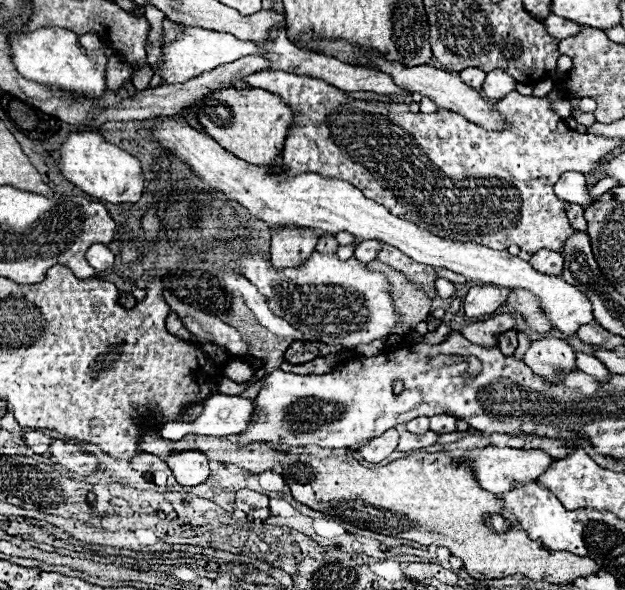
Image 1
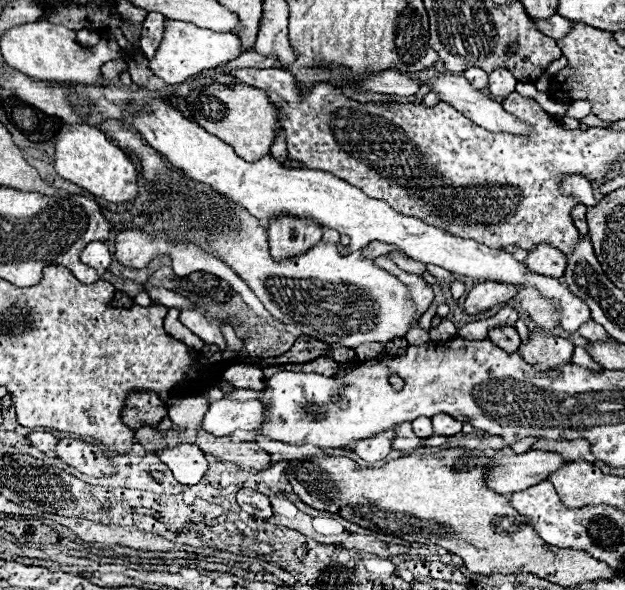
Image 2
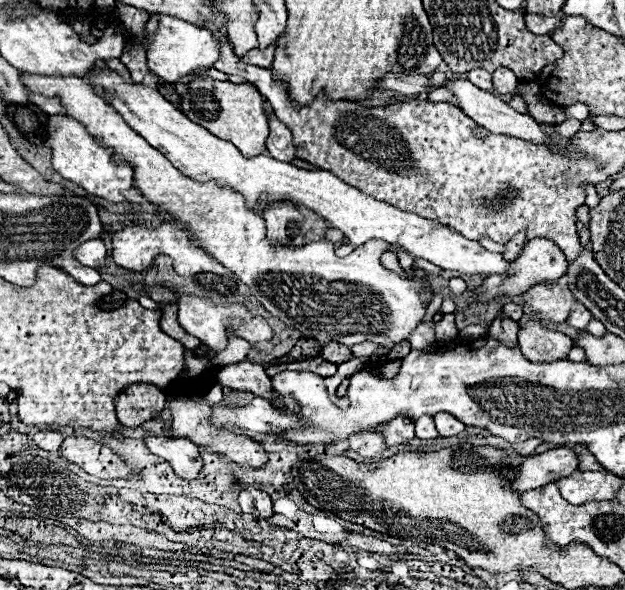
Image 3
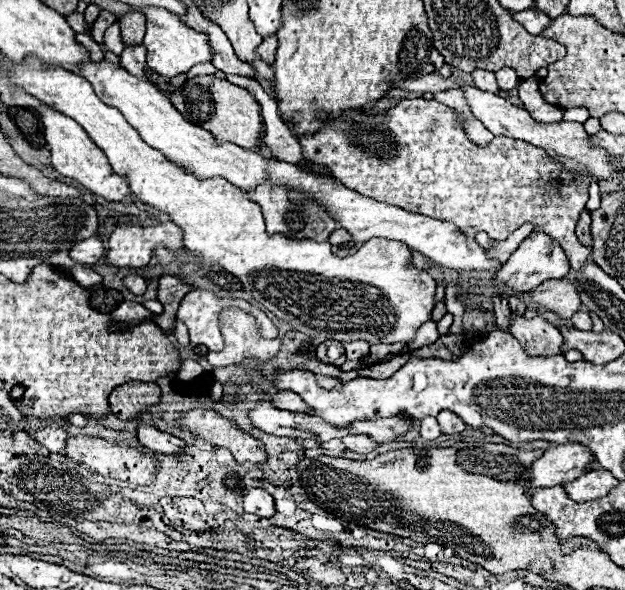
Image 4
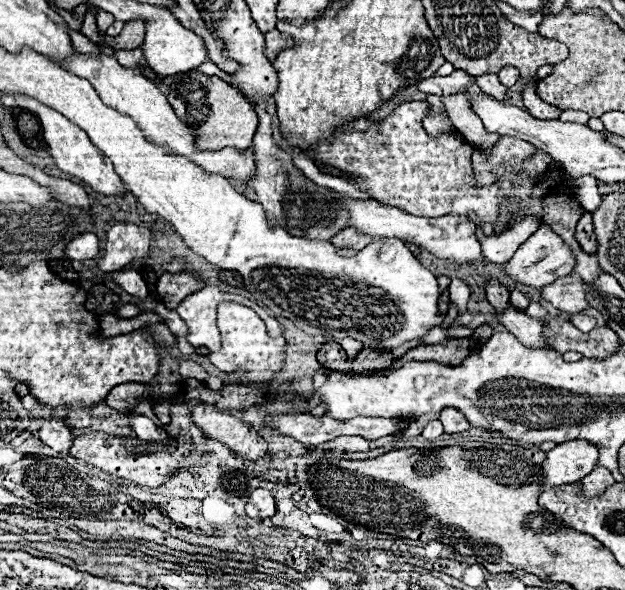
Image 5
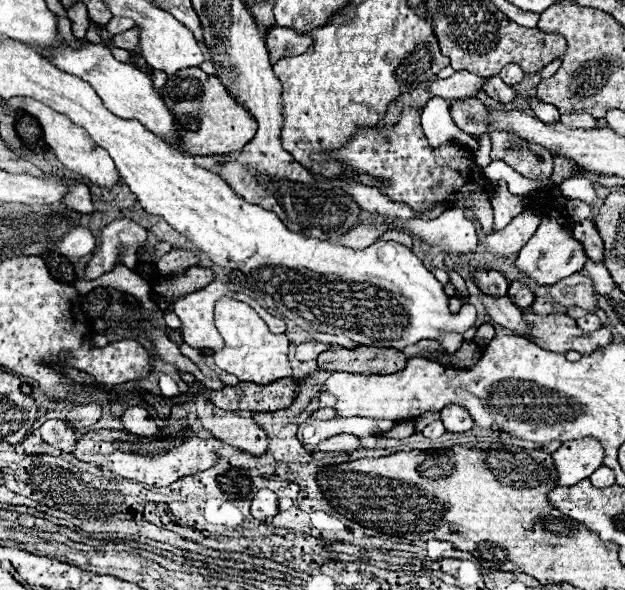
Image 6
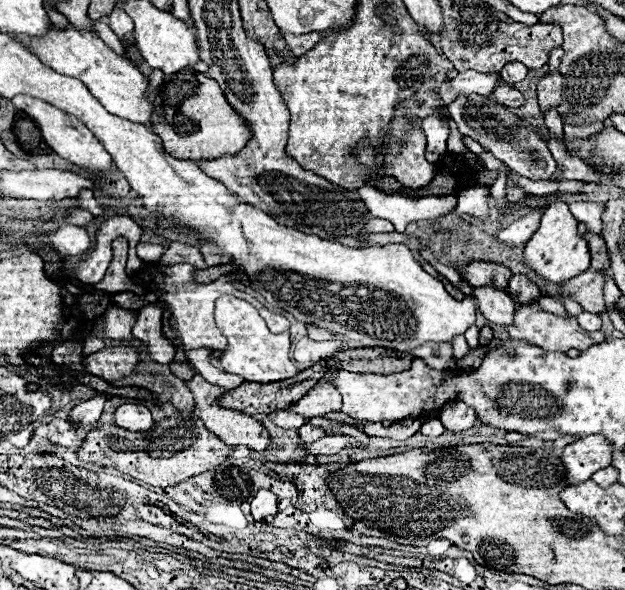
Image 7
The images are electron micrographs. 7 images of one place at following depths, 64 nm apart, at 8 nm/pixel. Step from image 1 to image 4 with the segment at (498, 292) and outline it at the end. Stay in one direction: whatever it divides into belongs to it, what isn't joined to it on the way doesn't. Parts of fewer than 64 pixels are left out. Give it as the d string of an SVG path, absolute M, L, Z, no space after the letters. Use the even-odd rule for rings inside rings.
M542 232L538 234L530 234L520 248L510 256L510 260L500 268L500 272L496 272L494 276L494 286L506 286L514 292L530 292L532 288L540 286L546 280L556 280L556 278L564 278L570 270L570 262L564 256L564 250L560 248L560 244L556 244L556 240L544 236Z

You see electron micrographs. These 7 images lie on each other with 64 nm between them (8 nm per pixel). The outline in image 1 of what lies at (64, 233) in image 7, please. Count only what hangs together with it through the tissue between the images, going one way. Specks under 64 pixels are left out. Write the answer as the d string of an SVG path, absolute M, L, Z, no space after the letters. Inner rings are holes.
M92 244L92 248L88 248L88 252L86 252L86 260L98 272L108 270L108 268L114 266L114 254L104 244Z

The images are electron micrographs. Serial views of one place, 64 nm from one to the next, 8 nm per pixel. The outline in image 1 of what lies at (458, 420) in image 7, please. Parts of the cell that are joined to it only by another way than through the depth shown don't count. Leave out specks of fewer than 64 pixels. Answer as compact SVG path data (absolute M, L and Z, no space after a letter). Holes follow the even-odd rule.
M436 414L430 418L430 430L446 434L446 432L454 432L456 430L456 418L448 416L448 414Z

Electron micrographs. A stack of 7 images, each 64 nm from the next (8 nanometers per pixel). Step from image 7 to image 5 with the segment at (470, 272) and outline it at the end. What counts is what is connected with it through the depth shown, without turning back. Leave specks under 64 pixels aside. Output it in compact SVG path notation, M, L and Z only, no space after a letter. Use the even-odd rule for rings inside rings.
M496 278L490 280L490 284L486 284L486 298L496 308L498 314L502 314L508 308L508 296L510 292Z

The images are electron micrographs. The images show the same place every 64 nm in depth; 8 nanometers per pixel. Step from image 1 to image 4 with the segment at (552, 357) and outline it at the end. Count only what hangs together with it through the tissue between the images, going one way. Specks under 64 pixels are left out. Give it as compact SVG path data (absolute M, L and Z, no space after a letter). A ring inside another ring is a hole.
M512 316L512 336L522 344L528 356L556 356L562 354L564 336L542 318L516 318Z

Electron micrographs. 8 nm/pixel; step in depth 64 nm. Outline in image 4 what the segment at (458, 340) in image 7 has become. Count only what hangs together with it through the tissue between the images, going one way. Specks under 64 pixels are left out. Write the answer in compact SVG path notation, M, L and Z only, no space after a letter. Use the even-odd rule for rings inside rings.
M428 320L428 322L424 322L424 324L418 328L418 332L416 332L414 340L412 340L412 350L418 350L418 348L422 348L422 346L426 346L426 344L432 344L432 342L438 340L438 338L440 338L440 334L438 334L438 330L436 330L436 322Z

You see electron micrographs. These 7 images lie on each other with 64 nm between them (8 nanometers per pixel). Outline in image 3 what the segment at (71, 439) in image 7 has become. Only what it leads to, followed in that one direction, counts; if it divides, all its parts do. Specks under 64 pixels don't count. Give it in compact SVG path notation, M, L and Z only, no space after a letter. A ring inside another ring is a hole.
M42 430L42 432L34 434L32 440L34 440L34 444L36 444L38 448L42 448L42 450L46 450L46 452L56 452L56 450L60 448L64 436L58 434L58 432L52 432L52 430Z

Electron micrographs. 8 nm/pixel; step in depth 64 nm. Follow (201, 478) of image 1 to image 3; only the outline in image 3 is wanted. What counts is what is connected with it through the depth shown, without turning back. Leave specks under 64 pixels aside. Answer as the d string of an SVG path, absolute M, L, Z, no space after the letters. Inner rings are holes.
M154 434L144 436L144 442L152 454L170 462L176 476L180 476L182 480L198 478L204 464L196 444L192 444L190 440L170 440L168 436L154 436Z

